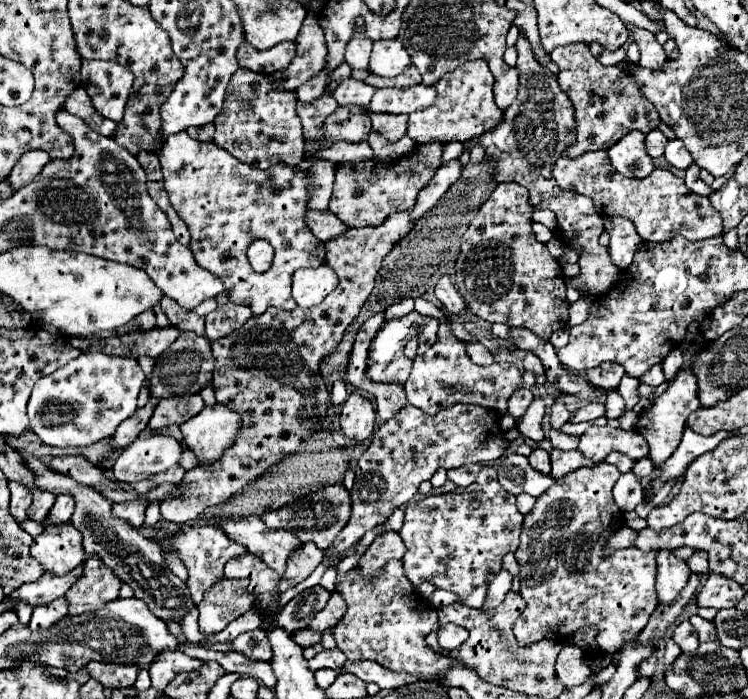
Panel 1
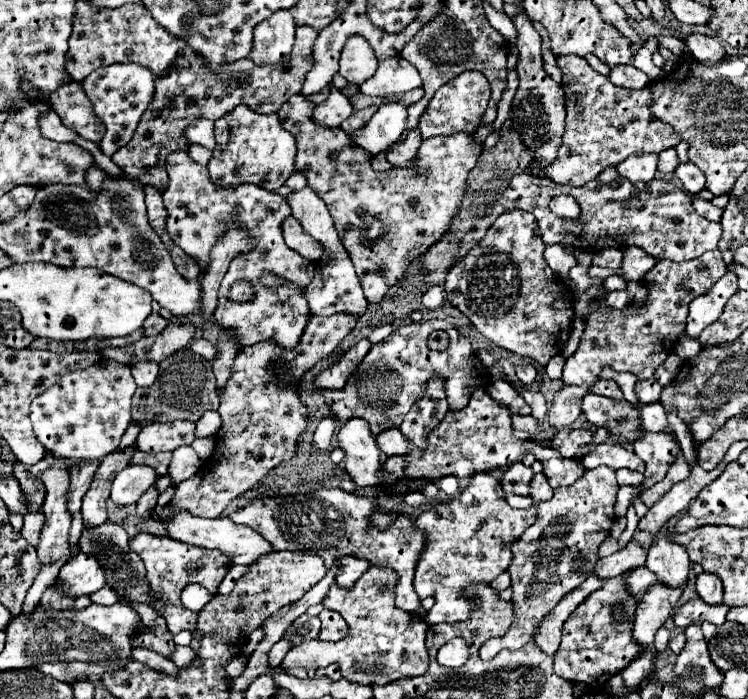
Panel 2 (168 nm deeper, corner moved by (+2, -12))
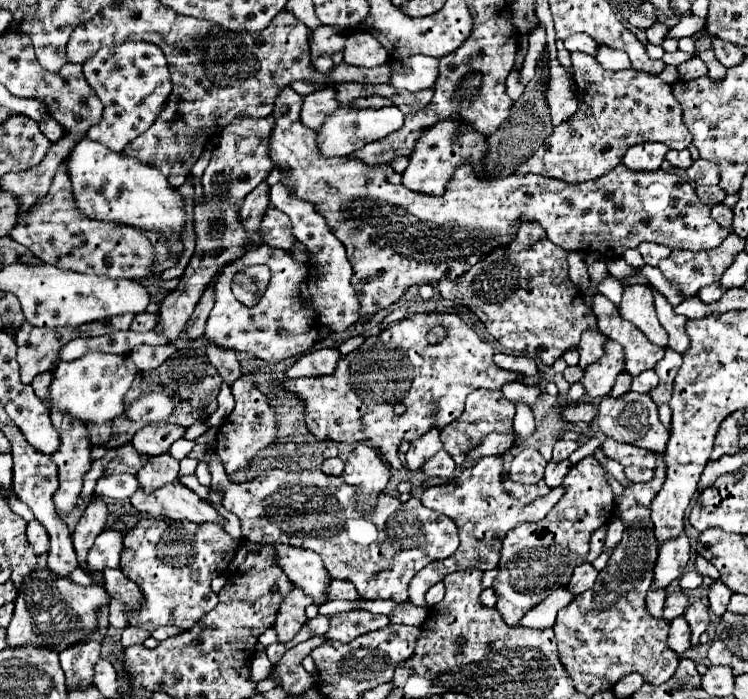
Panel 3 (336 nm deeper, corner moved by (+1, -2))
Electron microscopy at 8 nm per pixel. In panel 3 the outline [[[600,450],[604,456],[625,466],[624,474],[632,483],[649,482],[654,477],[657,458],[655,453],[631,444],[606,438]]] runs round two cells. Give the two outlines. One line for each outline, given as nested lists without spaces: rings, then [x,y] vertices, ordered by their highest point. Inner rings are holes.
[[[606,438],[606,440],[604,440],[600,450],[602,450],[604,456],[619,462],[625,467],[638,466],[655,469],[657,465],[655,453],[651,453],[649,450],[639,448],[631,444],[617,442],[611,438]]]
[[[628,466],[624,468],[626,478],[632,483],[649,482],[654,477],[653,469],[638,466]]]

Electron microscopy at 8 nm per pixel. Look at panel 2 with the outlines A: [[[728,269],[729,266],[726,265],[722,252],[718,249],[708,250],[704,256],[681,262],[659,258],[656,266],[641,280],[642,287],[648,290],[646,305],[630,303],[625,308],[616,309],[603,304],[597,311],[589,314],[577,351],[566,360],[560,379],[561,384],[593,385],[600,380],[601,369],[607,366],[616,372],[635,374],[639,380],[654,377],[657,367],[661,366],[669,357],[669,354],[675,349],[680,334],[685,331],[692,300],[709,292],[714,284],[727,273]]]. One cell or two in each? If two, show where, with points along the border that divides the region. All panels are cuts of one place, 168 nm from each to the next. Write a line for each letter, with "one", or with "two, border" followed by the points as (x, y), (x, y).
A: one

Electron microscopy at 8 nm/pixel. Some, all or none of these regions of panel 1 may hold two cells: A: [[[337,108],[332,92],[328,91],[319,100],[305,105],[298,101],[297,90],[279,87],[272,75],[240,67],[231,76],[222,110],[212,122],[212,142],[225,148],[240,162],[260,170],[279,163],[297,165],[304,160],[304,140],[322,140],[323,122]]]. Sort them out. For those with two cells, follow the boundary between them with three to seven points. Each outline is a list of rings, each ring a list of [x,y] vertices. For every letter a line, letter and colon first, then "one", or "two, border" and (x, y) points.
A: two, border (298, 101), (295, 111), (302, 127), (302, 133), (306, 138)

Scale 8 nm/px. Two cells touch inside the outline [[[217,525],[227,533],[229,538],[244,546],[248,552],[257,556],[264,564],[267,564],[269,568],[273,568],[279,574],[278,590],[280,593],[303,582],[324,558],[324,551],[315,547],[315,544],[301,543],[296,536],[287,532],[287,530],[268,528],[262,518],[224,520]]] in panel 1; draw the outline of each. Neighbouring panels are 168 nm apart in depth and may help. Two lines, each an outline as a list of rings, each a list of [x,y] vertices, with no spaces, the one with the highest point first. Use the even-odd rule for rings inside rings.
[[[262,518],[224,520],[217,524],[229,538],[257,556],[283,577],[290,559],[302,551],[303,543],[291,532],[268,528]]]
[[[303,543],[302,551],[294,555],[287,564],[283,577],[280,577],[278,590],[280,593],[297,586],[323,561],[324,551],[319,550],[313,543]]]

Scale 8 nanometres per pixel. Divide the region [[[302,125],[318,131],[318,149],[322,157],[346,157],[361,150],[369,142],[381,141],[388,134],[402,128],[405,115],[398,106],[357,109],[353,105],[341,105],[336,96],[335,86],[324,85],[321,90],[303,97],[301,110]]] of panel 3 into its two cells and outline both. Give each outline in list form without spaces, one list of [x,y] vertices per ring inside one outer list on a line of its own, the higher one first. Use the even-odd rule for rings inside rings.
[[[324,85],[321,90],[303,97],[301,110],[302,125],[307,129],[319,131],[329,115],[341,108],[341,103],[336,96],[335,86]]]
[[[341,105],[341,108],[329,115],[322,129],[318,131],[318,149],[322,157],[346,157],[361,150],[362,146],[369,145],[369,142],[381,141],[388,134],[402,128],[405,122],[405,115],[398,106],[371,107],[357,109],[353,105]]]

